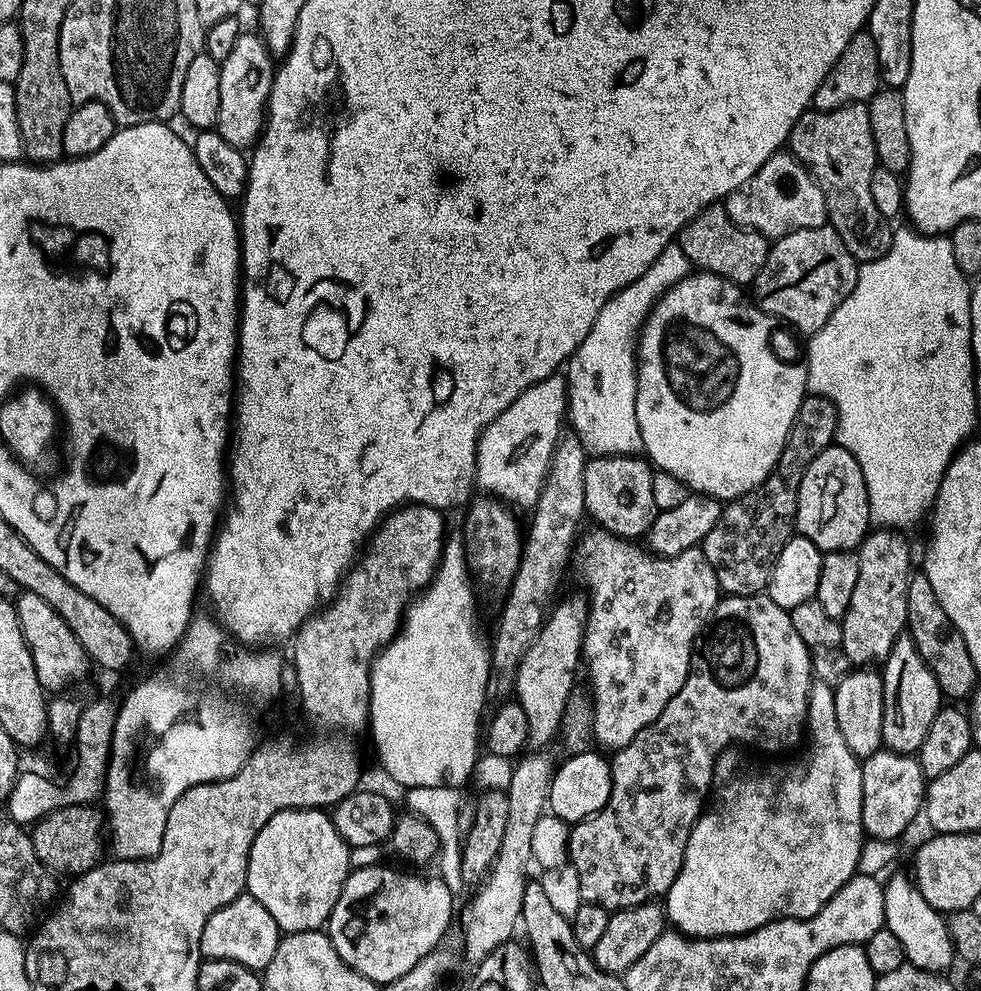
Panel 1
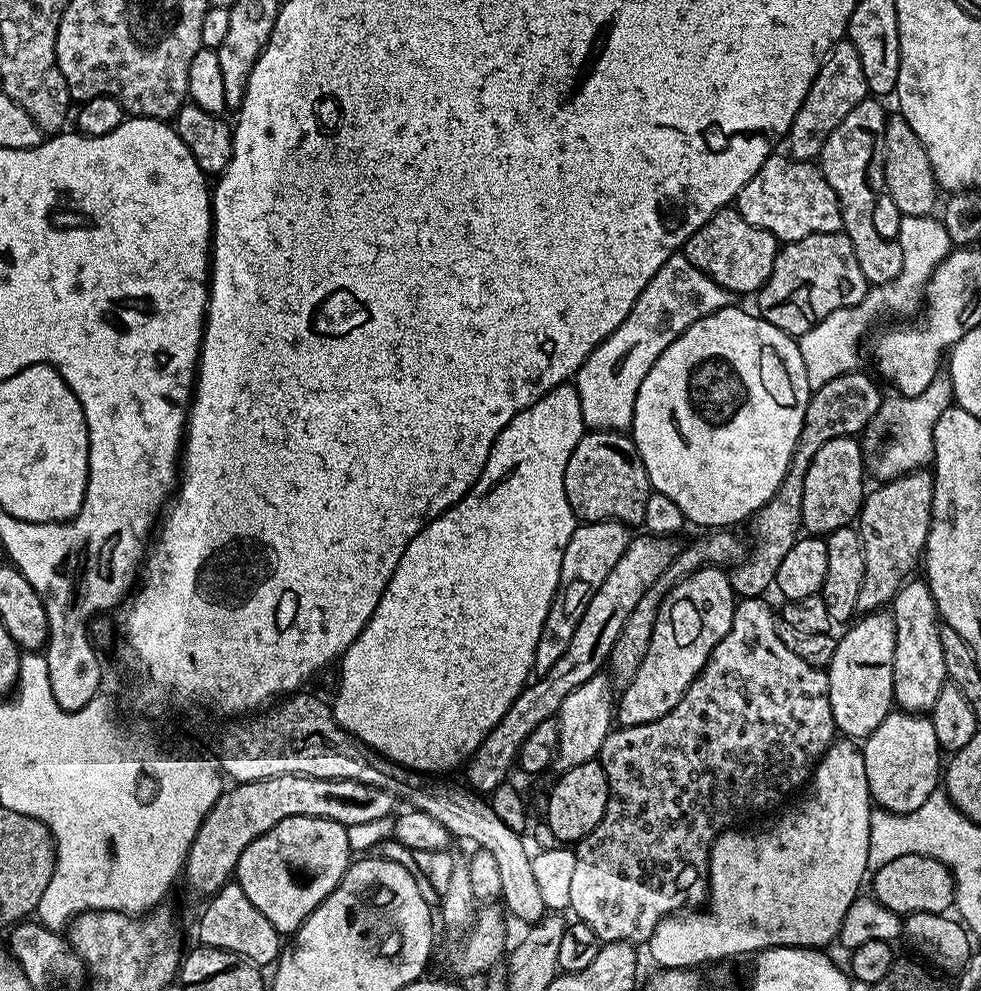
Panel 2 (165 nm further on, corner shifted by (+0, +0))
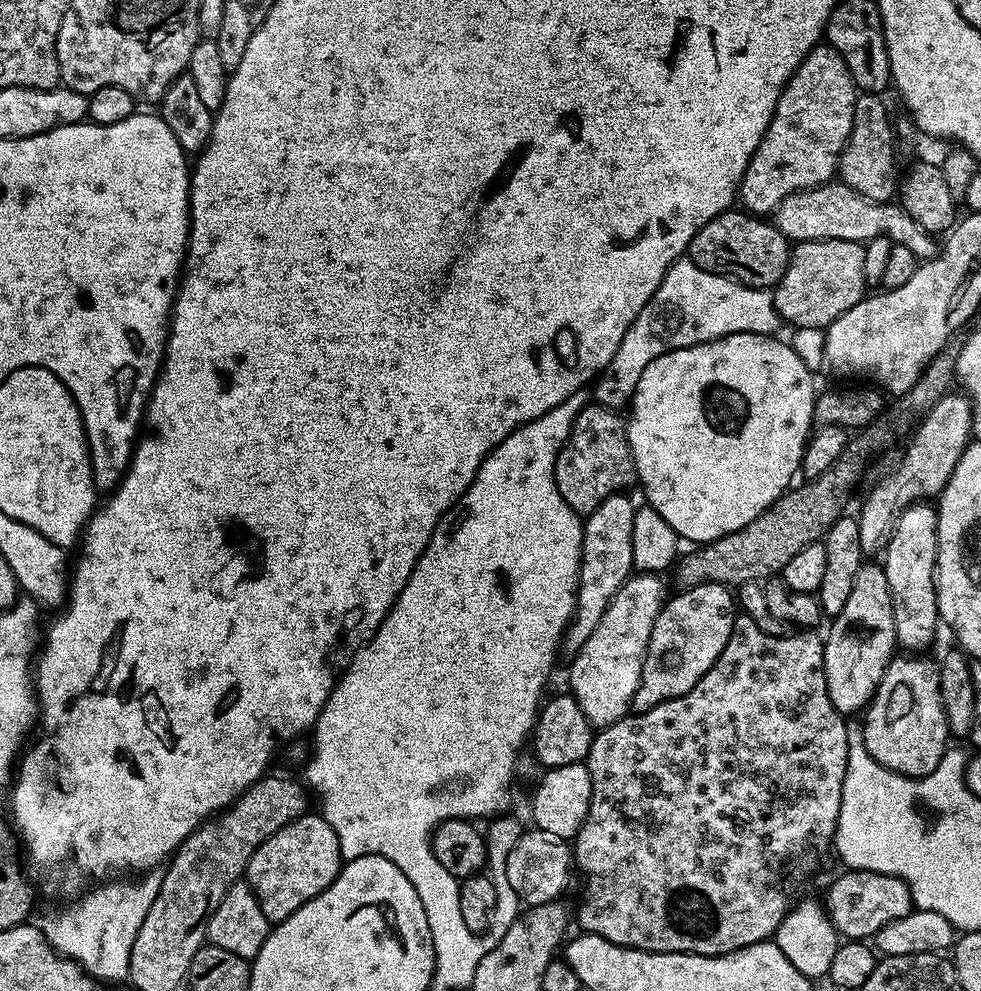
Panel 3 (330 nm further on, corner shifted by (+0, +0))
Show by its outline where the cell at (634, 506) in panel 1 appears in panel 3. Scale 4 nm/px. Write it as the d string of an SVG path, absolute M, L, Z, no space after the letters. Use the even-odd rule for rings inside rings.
M589 402L574 418L572 433L556 459L554 478L558 494L576 511L576 515L587 518L606 498L623 493L637 483L636 463L628 441L628 425L619 411L603 408Z

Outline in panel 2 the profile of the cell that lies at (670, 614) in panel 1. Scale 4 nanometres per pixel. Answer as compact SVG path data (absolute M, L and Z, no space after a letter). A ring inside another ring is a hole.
M720 566L699 568L674 585L660 604L646 658L642 658L629 688L619 693L614 708L615 723L625 728L642 726L670 714L694 683L696 675L704 669L714 646L726 638L737 603L738 597L728 581L728 572Z

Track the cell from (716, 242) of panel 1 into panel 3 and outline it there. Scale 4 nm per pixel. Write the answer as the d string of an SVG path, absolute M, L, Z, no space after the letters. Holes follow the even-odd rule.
M729 210L706 222L688 243L686 253L687 259L702 270L729 276L752 288L769 290L775 289L782 274L786 274L789 255L790 241L777 230L775 223L743 210Z

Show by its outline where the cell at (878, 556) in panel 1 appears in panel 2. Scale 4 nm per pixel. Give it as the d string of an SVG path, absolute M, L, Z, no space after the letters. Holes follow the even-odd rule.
M928 470L907 472L897 480L886 480L867 493L858 517L858 531L864 543L866 574L858 594L857 613L887 609L900 587L910 579L921 563L932 525L934 482Z

